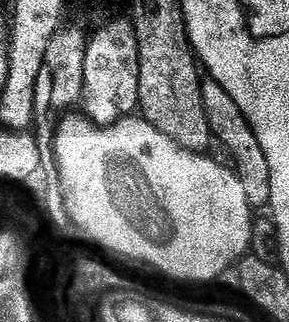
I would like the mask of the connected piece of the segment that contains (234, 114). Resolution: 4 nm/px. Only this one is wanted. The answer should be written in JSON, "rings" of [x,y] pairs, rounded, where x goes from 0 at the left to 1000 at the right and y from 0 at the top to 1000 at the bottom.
{"rings":[[[734,248],[699,252],[696,295],[734,425],[747,438],[754,429],[768,460],[792,475],[789,500],[820,543],[827,571],[841,571],[841,599],[855,609],[865,643],[927,643],[938,609],[938,534],[924,522],[924,491],[910,484],[910,460],[896,460],[896,435],[882,435],[882,410],[855,385],[841,348],[827,348],[827,323],[813,323],[813,311],[799,311],[799,298],[772,286],[761,261]]]}

